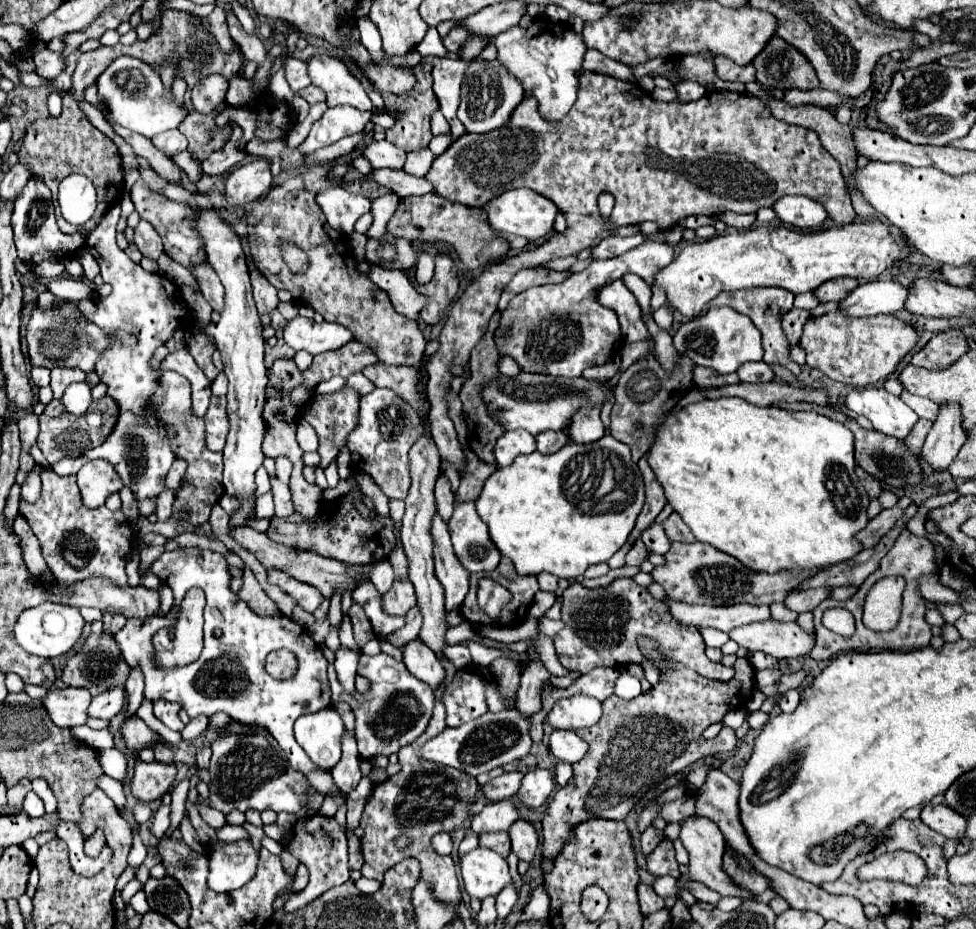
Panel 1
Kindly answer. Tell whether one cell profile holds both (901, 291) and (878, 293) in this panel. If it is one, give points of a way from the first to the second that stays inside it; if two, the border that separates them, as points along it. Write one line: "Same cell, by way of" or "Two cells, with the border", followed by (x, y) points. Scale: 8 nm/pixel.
Same cell, by way of (889, 293)

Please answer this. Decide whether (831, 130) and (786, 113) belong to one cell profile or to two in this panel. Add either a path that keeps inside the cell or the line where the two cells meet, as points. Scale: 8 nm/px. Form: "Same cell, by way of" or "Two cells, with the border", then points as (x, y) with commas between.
Same cell, by way of (810, 112)

